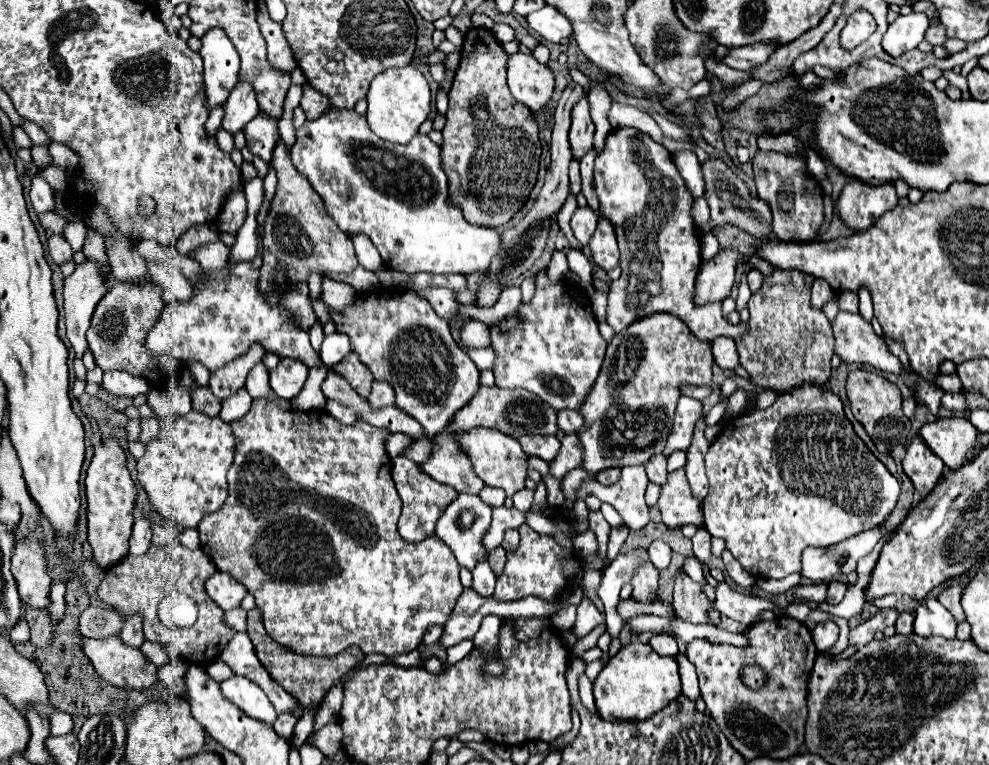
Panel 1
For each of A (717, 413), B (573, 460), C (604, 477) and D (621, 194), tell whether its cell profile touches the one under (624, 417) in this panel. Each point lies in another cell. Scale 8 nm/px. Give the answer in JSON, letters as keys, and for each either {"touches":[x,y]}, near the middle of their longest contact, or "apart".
{"A":"apart","B":{"touches":[580,448]},"C":{"touches":[607,469]},"D":{"touches":[671,315]}}

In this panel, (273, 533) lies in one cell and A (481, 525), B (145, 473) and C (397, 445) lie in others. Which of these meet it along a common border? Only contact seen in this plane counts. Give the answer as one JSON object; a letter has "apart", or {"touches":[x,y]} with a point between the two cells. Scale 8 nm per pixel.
{"A":{"touches":[448,549]},"B":{"touches":[225,476]},"C":{"touches":[385,448]}}

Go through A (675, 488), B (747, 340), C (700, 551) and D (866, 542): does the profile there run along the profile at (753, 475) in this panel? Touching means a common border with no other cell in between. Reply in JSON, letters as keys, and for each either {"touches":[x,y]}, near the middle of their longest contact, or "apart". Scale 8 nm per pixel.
{"A":{"touches":[702,512]},"B":{"touches":[791,390]},"C":{"touches":[708,531]},"D":{"touches":[834,543]}}

